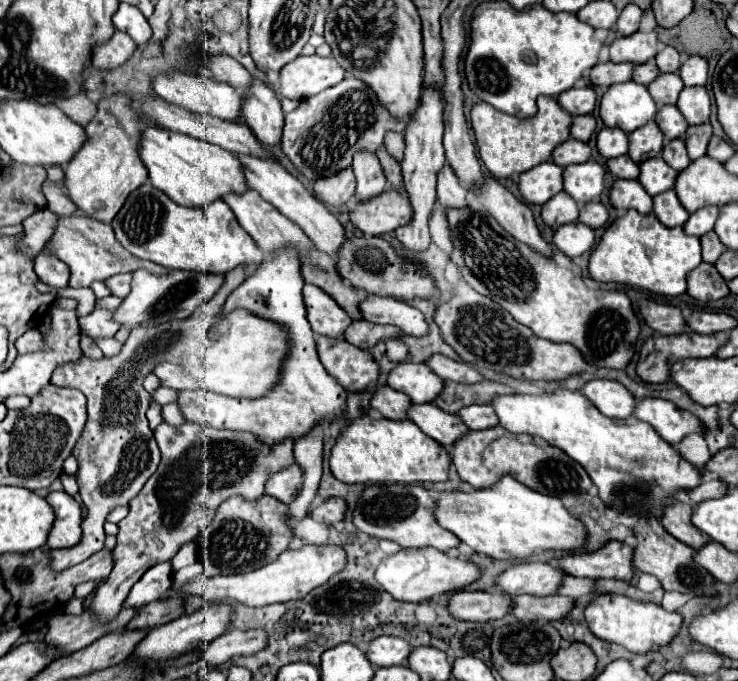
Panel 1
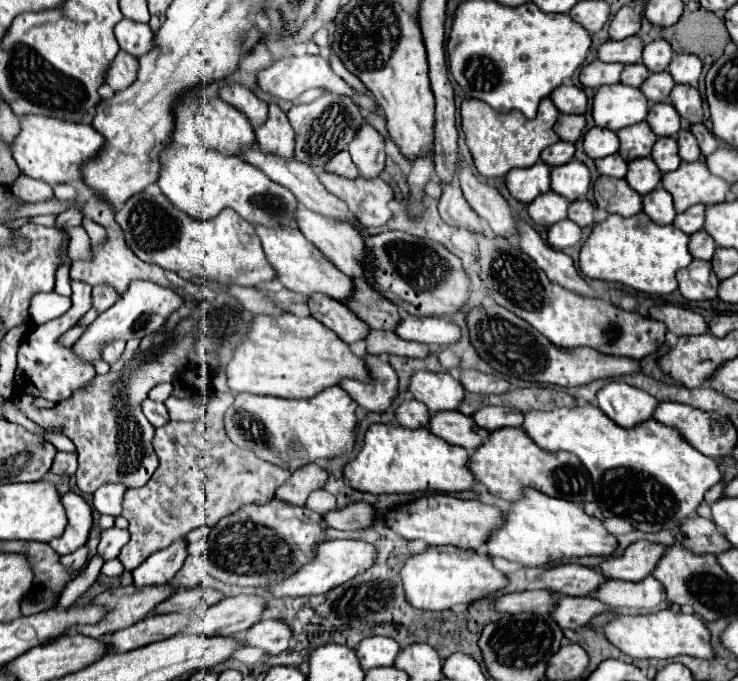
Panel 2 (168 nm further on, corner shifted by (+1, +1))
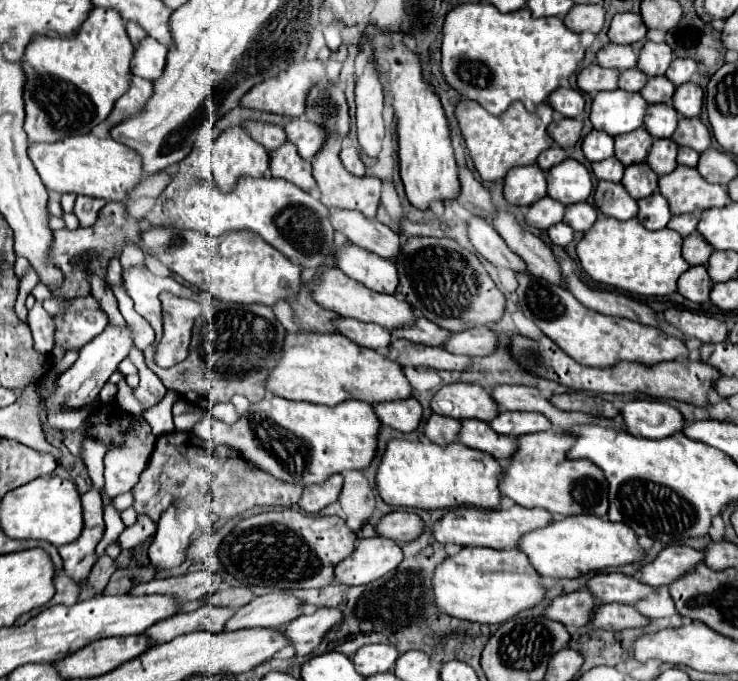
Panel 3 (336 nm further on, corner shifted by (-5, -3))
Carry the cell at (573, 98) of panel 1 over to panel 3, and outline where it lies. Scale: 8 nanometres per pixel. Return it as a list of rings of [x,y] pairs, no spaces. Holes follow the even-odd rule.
[[[555,89],[549,95],[549,105],[563,117],[579,117],[585,109],[585,99],[575,89]]]

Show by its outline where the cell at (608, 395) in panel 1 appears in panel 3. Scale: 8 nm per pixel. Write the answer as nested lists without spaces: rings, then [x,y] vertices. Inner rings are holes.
[[[635,399],[621,409],[629,433],[645,439],[665,439],[683,431],[685,417],[665,401]]]

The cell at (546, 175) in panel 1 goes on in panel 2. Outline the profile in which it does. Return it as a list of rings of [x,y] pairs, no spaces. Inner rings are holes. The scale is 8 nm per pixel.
[[[541,161],[529,169],[511,169],[507,173],[507,189],[521,203],[531,203],[537,195],[551,189],[551,167]]]

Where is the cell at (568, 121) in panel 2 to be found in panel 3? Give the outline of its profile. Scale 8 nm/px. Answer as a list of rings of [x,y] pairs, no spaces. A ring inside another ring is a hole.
[[[563,117],[563,119],[559,119],[559,121],[555,119],[555,121],[549,125],[547,133],[551,135],[551,139],[553,139],[559,147],[563,147],[563,149],[567,151],[567,149],[571,149],[571,147],[579,141],[581,129],[583,129],[581,119],[567,119],[567,117]]]

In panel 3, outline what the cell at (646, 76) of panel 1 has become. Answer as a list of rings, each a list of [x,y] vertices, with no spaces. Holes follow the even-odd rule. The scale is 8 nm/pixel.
[[[637,67],[627,69],[619,75],[619,87],[623,91],[641,91],[645,83],[647,83],[647,75],[641,73]]]

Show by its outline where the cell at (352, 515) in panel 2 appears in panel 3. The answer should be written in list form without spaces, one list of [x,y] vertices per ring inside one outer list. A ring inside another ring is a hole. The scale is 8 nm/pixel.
[[[393,511],[387,517],[383,517],[375,529],[383,537],[391,537],[393,541],[407,543],[407,541],[417,539],[423,533],[423,525],[425,523],[417,513]]]

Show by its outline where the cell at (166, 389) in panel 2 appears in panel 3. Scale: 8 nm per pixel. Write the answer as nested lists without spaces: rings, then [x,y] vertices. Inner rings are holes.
[[[167,393],[165,399],[163,399],[159,405],[155,405],[155,407],[151,407],[149,411],[143,413],[143,417],[147,419],[147,423],[151,425],[151,429],[153,429],[153,433],[155,433],[157,437],[175,431],[175,427],[173,427],[173,415],[171,415],[173,403],[175,403],[175,395]]]

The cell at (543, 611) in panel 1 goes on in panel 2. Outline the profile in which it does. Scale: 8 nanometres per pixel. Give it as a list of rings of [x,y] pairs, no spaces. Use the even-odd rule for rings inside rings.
[[[559,597],[555,607],[547,613],[561,629],[577,629],[587,625],[587,621],[607,611],[609,605],[593,599],[593,597]]]

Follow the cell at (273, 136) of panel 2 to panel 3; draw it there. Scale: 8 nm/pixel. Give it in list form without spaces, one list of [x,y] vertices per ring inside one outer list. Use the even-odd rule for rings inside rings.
[[[289,141],[281,145],[281,149],[271,153],[271,175],[277,179],[291,181],[303,191],[315,189],[315,179],[311,175],[311,163],[303,161],[297,149]]]

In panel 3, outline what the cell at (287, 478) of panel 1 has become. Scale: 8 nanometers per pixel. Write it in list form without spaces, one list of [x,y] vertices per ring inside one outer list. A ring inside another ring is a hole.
[[[333,475],[329,481],[321,485],[307,485],[303,489],[303,497],[299,501],[299,507],[307,513],[319,513],[327,505],[335,503],[339,499],[339,493],[343,489],[343,475]]]

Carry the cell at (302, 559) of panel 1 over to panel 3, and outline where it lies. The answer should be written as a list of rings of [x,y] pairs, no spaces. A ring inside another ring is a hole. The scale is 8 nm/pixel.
[[[375,535],[357,541],[353,555],[335,567],[335,577],[343,585],[365,585],[397,569],[401,561],[401,547],[391,539]]]

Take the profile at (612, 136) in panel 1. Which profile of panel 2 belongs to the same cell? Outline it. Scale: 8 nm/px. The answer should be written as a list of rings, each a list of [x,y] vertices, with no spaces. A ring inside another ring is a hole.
[[[593,127],[587,131],[583,147],[591,159],[601,159],[619,151],[619,137],[611,129]]]

